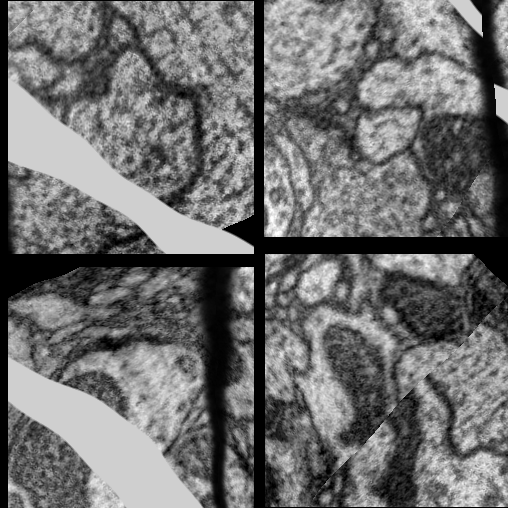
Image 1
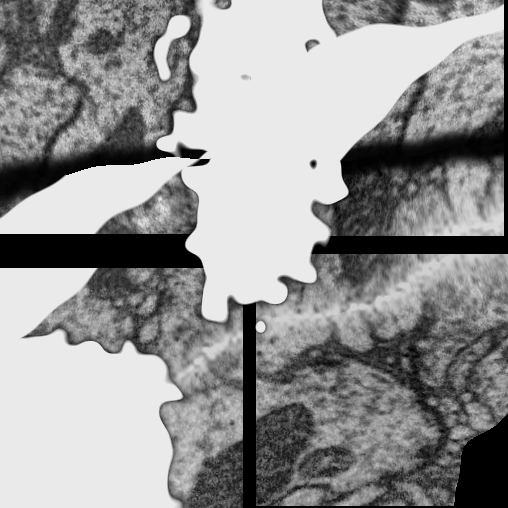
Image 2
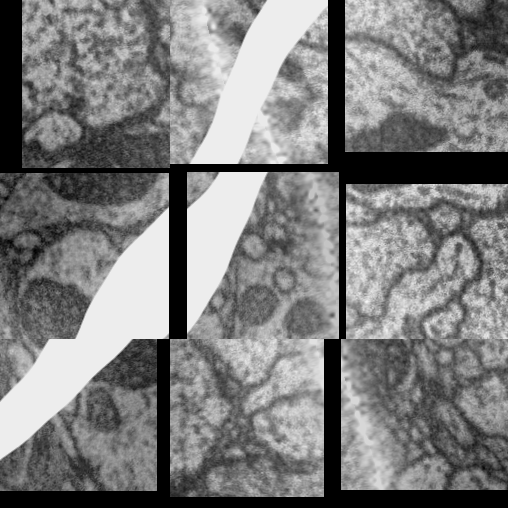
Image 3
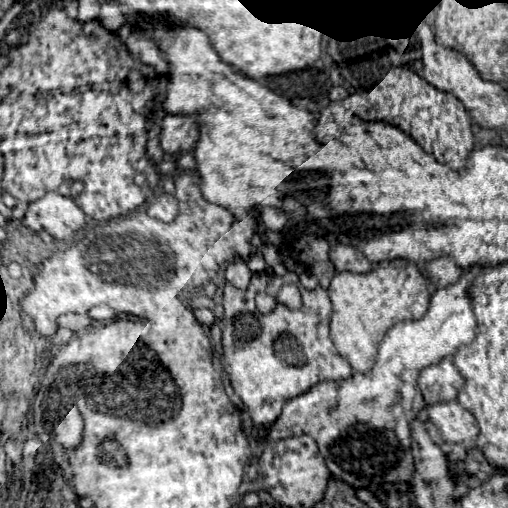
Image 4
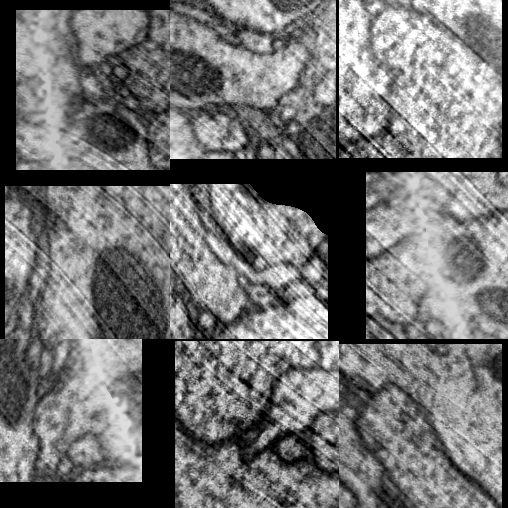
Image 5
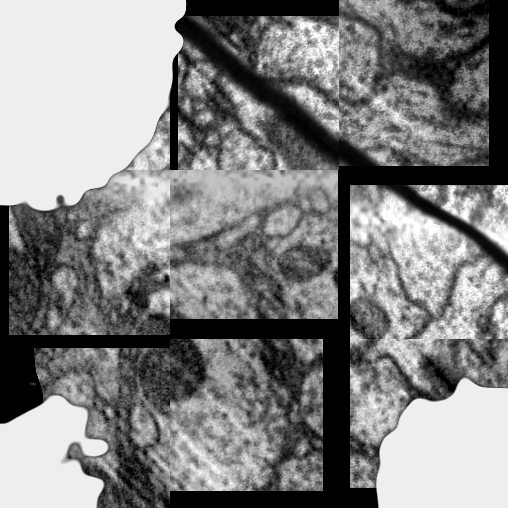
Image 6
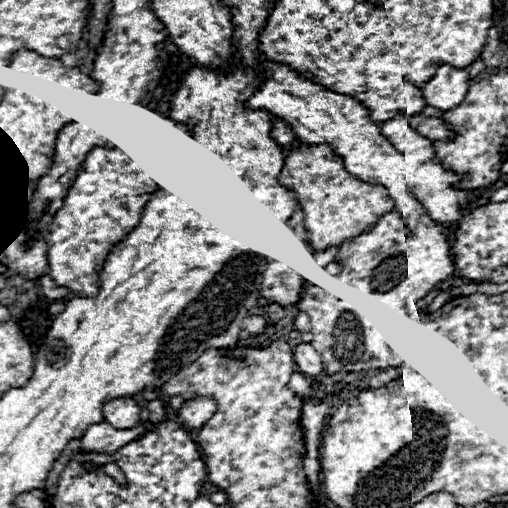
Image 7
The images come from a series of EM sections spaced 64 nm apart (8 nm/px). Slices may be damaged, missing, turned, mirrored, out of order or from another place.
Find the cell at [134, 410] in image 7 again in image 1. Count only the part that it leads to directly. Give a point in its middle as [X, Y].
[314, 286]

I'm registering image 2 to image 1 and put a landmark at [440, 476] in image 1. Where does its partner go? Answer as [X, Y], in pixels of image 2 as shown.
[108, 101]

